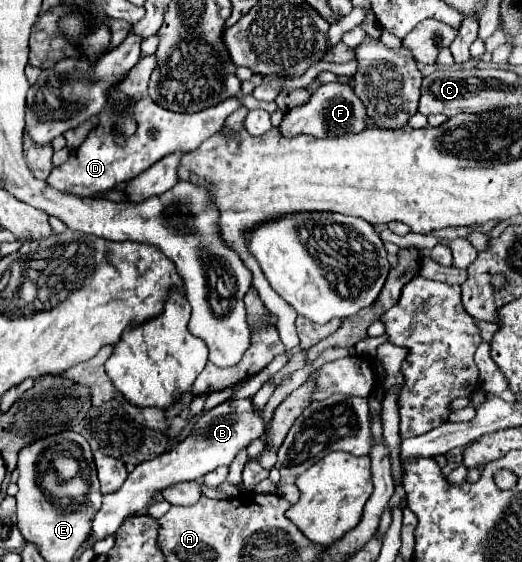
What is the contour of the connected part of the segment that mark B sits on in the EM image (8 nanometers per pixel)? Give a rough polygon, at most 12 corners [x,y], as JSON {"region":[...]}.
{"region":[[252,400],[196,416],[172,452],[142,462],[94,516],[114,536],[156,490],[202,480],[264,434]]}

